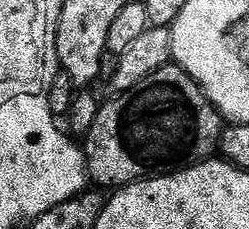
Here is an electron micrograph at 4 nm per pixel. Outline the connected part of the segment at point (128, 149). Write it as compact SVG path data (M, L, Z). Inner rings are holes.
M174 64L162 66L129 92L115 94L112 99L108 106L107 103L100 105L97 120L93 120L93 128L85 135L87 176L96 187L118 188L128 186L130 182L141 182L144 178L173 174L187 166L208 161L214 155L211 153L220 149L225 120L219 115L218 108L204 96L202 88Z

